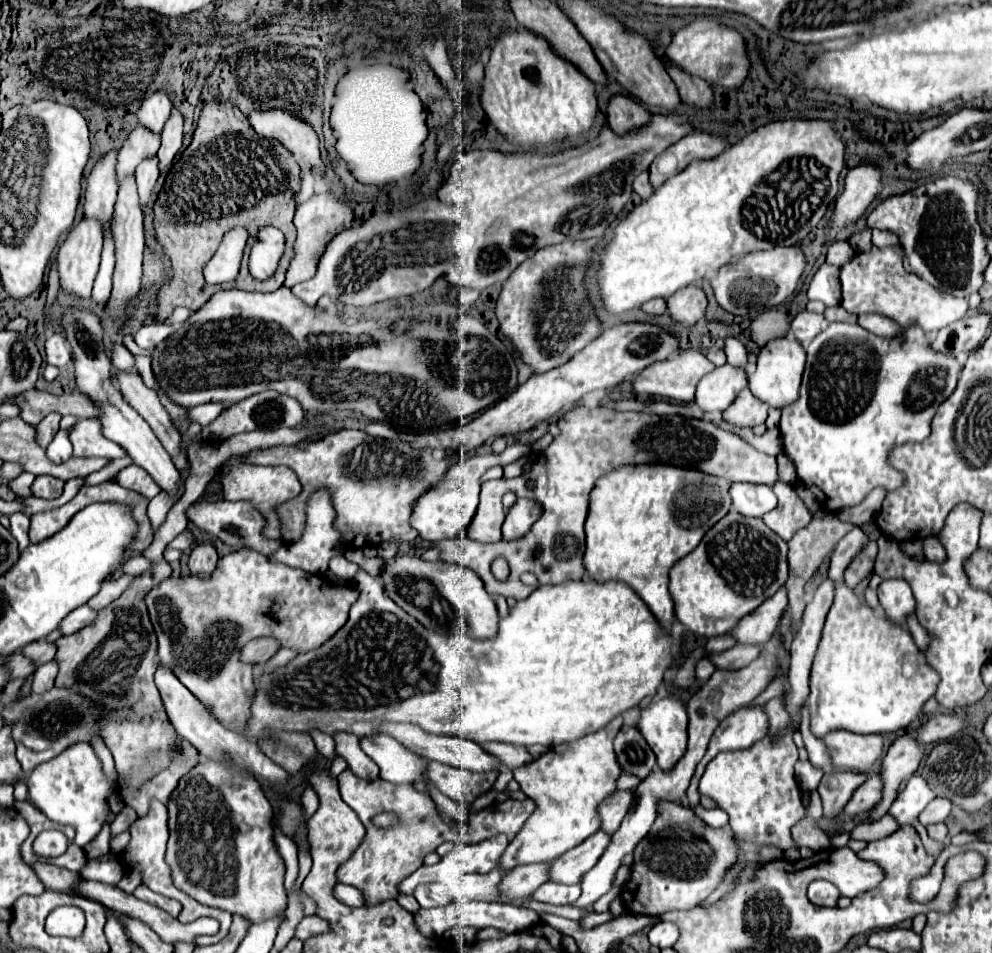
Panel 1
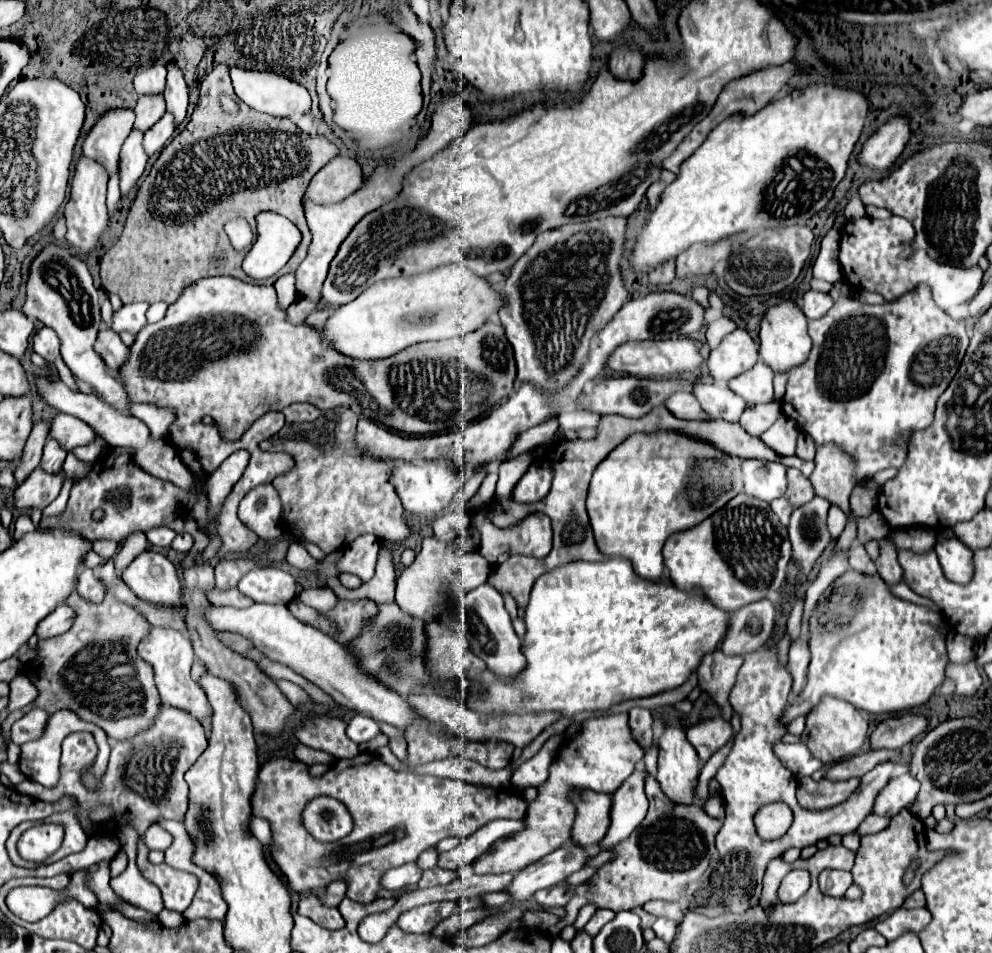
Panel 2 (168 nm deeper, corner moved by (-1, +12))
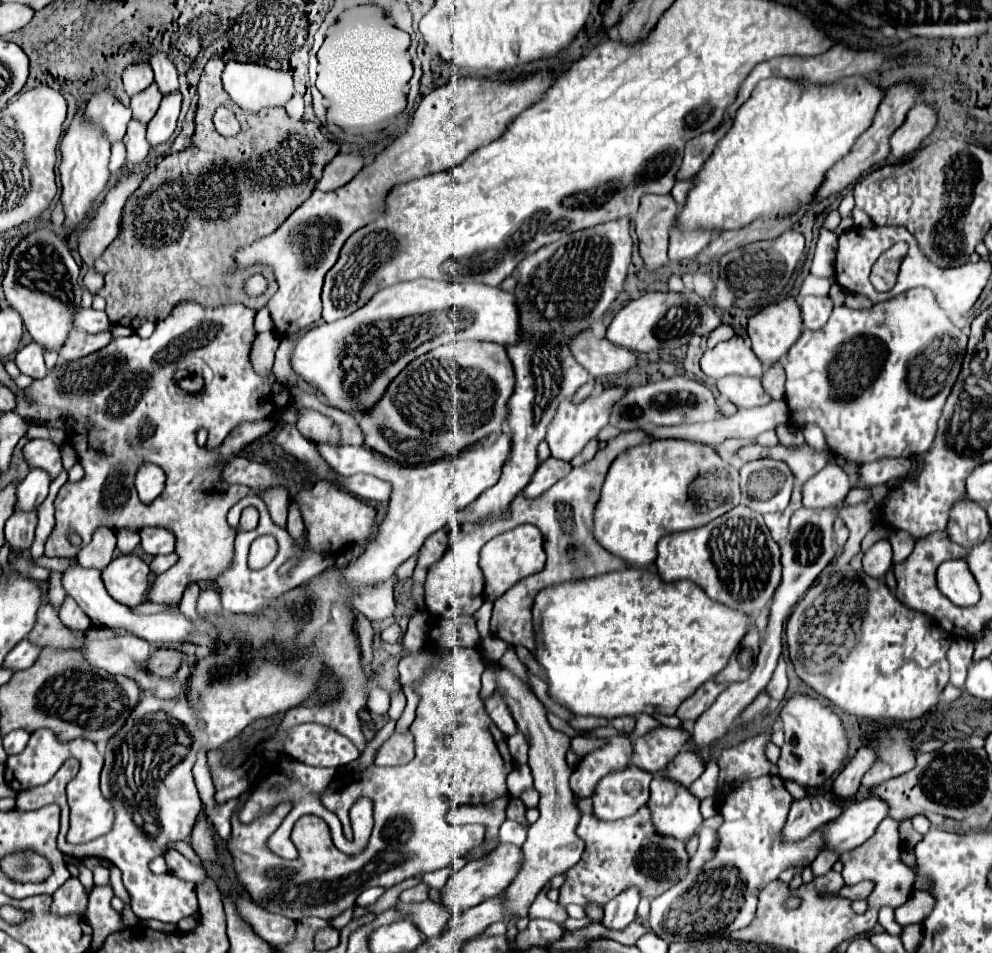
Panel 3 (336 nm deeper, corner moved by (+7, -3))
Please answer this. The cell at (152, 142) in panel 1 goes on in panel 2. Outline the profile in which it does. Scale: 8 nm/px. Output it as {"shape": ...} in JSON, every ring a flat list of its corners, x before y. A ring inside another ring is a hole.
{"shape":[[139,96,135,106,135,128,149,130,163,114,165,114,165,98,163,96]]}

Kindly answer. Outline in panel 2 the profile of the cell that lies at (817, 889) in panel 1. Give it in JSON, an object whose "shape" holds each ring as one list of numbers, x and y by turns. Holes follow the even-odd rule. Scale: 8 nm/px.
{"shape":[[823,870,819,874,819,888,827,896,841,898,845,890,853,884,851,872,841,872,841,870]]}

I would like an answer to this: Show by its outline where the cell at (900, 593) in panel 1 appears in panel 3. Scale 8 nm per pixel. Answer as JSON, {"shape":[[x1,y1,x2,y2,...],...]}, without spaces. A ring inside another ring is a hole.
{"shape":[[887,539,877,541,863,557,863,571,873,579,883,579,893,565,891,543]]}

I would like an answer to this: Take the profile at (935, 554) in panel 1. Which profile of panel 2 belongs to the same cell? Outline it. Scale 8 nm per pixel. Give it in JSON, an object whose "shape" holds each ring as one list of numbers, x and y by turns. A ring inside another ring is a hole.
{"shape":[[945,540,945,542,939,542,935,546,935,552,939,556,939,562,941,562,941,568,943,568,945,576,951,582,967,584,973,578,973,550,971,548,965,548,965,544,961,544,961,540]]}

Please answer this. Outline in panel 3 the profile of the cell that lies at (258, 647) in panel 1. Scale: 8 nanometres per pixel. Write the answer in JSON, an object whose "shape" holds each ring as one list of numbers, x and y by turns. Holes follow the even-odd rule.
{"shape":[[157,649,153,651,153,659,149,659,149,671,153,671,155,675,173,677,181,667,181,661,185,659,189,659,189,667,195,667,199,655,189,657,185,651,177,651,177,649]]}

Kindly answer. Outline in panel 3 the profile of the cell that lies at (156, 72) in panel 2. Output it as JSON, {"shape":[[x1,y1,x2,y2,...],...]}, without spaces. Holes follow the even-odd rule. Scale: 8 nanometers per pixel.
{"shape":[[139,63,139,65,125,69,123,85,125,85,125,93,129,97,145,91,151,83,153,83,153,69,149,63]]}

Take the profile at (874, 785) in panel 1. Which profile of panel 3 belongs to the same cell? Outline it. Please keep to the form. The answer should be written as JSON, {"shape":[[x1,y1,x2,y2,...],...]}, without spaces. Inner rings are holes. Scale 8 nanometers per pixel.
{"shape":[[807,795,803,799,795,799,789,809,789,819,785,825,785,839,803,839,813,829,837,819,841,815,841,807,823,795]]}

